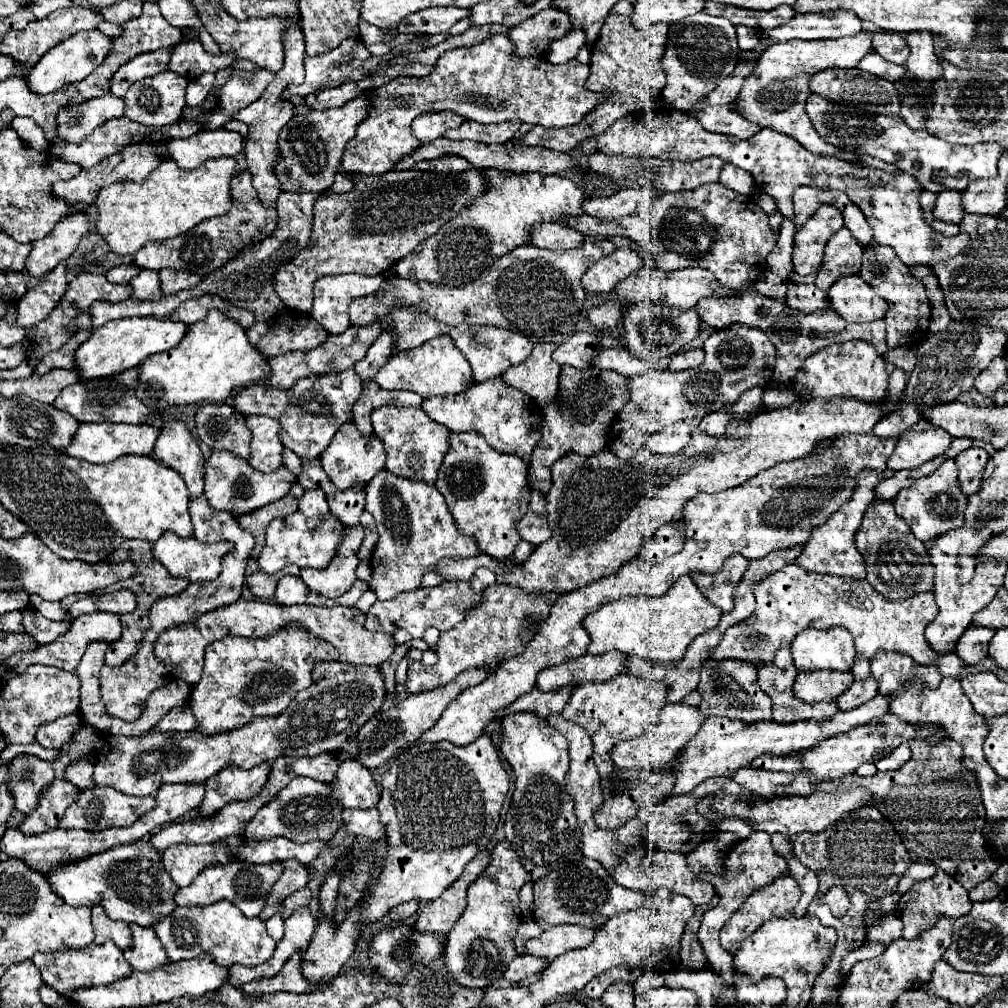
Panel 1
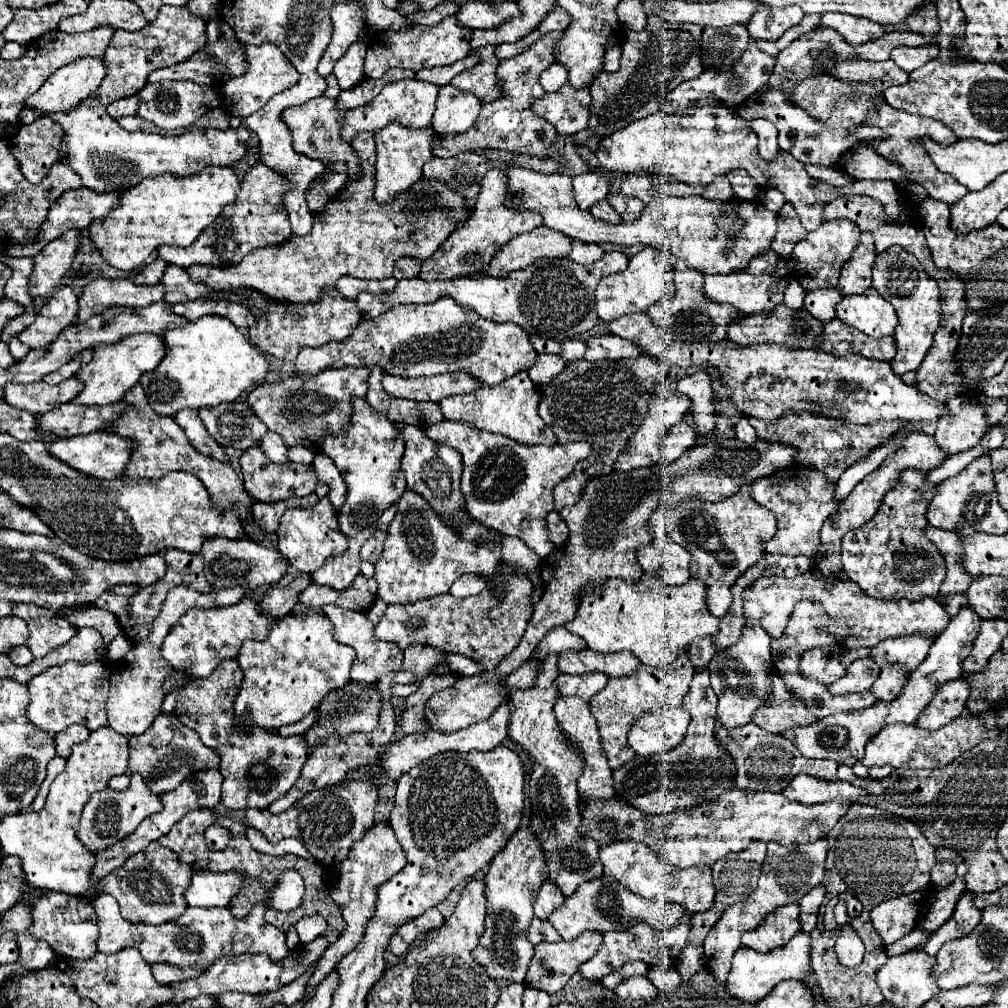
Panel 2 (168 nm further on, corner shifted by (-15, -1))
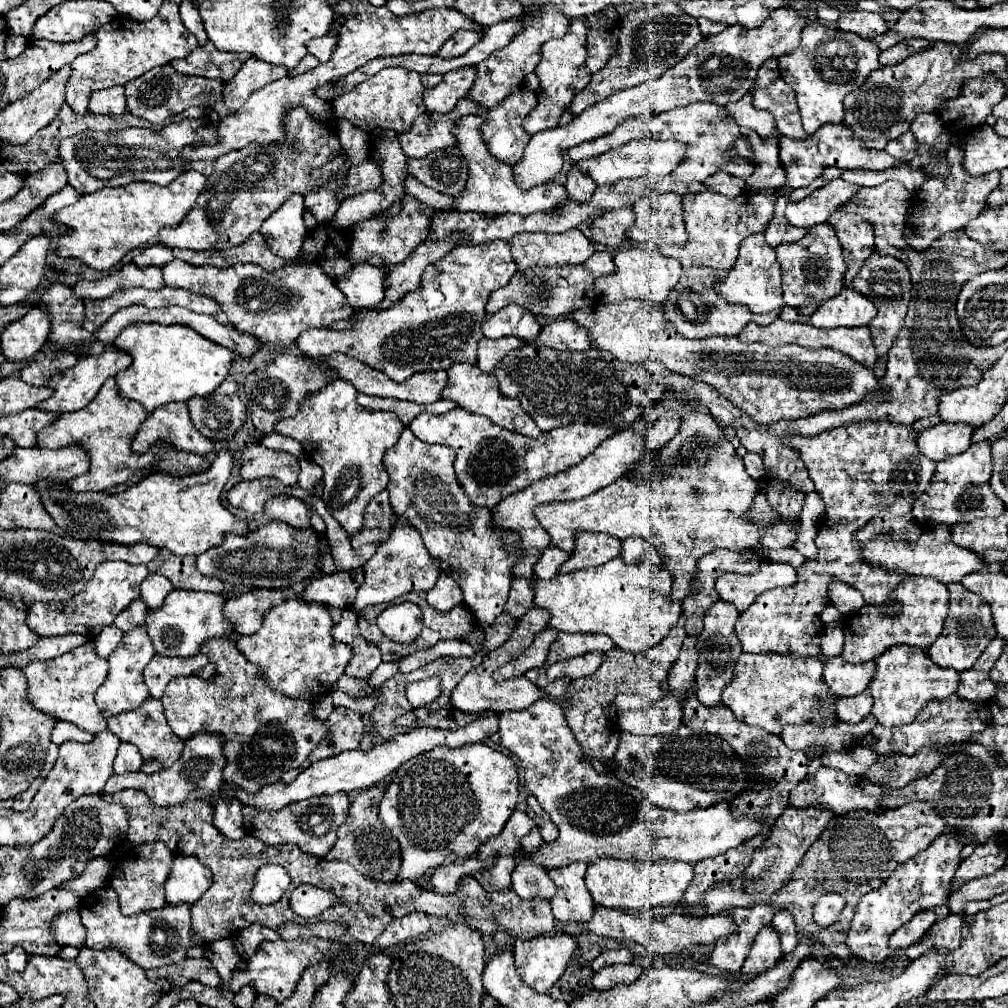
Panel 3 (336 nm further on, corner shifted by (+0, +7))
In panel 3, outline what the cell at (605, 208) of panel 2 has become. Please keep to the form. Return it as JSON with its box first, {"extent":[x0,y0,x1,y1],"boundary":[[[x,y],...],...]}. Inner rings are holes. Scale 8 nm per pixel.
{"extent":[566,169,596,203],"boundary":[[[570,169],[568,179],[566,179],[566,191],[574,201],[584,203],[596,191],[596,183],[592,183],[592,177],[588,177],[586,173],[582,173],[578,169]]]}

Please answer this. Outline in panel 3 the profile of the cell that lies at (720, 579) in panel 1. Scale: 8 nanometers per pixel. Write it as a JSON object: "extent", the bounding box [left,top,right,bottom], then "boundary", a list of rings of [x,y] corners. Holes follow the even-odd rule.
{"extent":[534,411,760,601],"boundary":[[[688,411],[678,435],[666,447],[662,447],[662,459],[678,461],[672,457],[678,457],[674,453],[678,453],[682,441],[688,437],[706,437],[708,441],[718,443],[720,449],[714,447],[712,453],[708,449],[708,455],[700,455],[704,459],[696,459],[692,465],[676,463],[672,467],[664,467],[664,475],[660,475],[660,479],[654,479],[650,485],[632,483],[632,479],[628,481],[628,477],[620,477],[612,485],[584,499],[538,505],[534,509],[536,517],[540,525],[548,529],[552,545],[564,551],[572,551],[574,535],[578,531],[598,531],[614,535],[618,539],[638,535],[652,545],[656,535],[656,547],[660,547],[658,551],[662,555],[664,569],[668,569],[668,573],[672,573],[674,577],[670,593],[672,601],[682,601],[690,593],[688,585],[696,573],[696,563],[702,555],[722,547],[742,551],[744,547],[756,545],[760,539],[760,529],[742,517],[756,497],[756,481],[746,473],[742,459],[736,455],[736,449],[708,413]]]}

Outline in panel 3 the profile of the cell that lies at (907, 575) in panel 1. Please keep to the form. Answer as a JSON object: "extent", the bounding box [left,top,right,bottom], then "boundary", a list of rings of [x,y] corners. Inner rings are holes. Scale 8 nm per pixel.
{"extent":[736,421,936,657],"boundary":[[[890,421],[852,423],[812,437],[792,435],[784,437],[784,443],[800,453],[800,459],[816,485],[816,493],[820,493],[826,505],[824,525],[820,525],[816,535],[818,557],[806,559],[804,565],[796,569],[796,585],[762,593],[754,605],[738,617],[736,635],[746,653],[820,657],[820,637],[824,633],[820,613],[828,603],[828,585],[832,579],[858,589],[868,605],[886,601],[892,589],[902,581],[902,575],[888,575],[886,571],[864,563],[854,533],[885,509],[908,513],[916,499],[916,489],[930,483],[936,463],[928,461],[928,457],[918,451],[916,431],[912,427]],[[816,623],[820,629],[814,627]]]}

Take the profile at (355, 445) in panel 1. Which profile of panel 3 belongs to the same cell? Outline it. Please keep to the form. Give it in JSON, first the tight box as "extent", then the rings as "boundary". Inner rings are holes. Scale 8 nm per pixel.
{"extent":[274,379,404,537],"boundary":[[[334,379],[332,383],[324,385],[324,389],[318,389],[316,393],[308,393],[306,399],[300,401],[300,411],[296,415],[292,415],[288,419],[280,419],[274,425],[276,433],[298,439],[304,447],[304,453],[312,455],[314,463],[318,463],[322,467],[322,471],[324,471],[322,499],[326,503],[328,511],[334,515],[336,521],[340,521],[344,525],[344,529],[348,531],[350,537],[354,537],[356,531],[362,527],[362,515],[364,515],[368,501],[374,495],[378,495],[380,491],[384,491],[388,485],[388,473],[384,471],[382,457],[384,457],[386,449],[396,445],[402,429],[404,429],[404,425],[394,413],[370,411],[370,409],[364,409],[362,405],[358,405],[356,389],[348,381],[342,381],[342,379]]]}

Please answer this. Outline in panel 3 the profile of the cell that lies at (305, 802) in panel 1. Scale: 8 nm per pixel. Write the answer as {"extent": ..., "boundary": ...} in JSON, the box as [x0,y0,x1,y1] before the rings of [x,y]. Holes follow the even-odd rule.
{"extent":[242,793,350,857],"boundary":[[[336,793],[336,795],[322,795],[322,797],[312,797],[312,799],[306,799],[306,801],[298,801],[298,803],[286,805],[284,809],[274,811],[274,813],[258,811],[254,807],[242,807],[244,829],[246,829],[248,835],[258,837],[268,845],[292,843],[292,845],[298,845],[300,849],[304,849],[306,853],[312,853],[316,857],[326,857],[326,853],[336,843],[338,827],[348,817],[348,805],[350,805],[348,795]]]}

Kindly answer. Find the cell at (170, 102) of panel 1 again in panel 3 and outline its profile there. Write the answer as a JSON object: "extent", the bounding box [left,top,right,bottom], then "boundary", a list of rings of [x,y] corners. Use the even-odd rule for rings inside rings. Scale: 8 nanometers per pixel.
{"extent":[126,65,222,125],"boundary":[[[172,65],[154,67],[142,77],[136,77],[128,81],[126,87],[126,99],[128,99],[128,111],[140,119],[146,119],[154,125],[162,125],[168,117],[182,113],[188,107],[214,107],[222,99],[222,83],[212,81],[208,77],[190,77],[180,75]]]}

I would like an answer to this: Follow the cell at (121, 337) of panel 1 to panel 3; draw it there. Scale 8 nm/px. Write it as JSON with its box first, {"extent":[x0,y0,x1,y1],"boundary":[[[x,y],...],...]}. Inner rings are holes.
{"extent":[36,349,132,413],"boundary":[[[106,349],[102,355],[96,357],[82,357],[72,369],[66,369],[62,373],[58,373],[56,377],[52,377],[52,381],[48,381],[48,387],[54,389],[52,397],[42,401],[40,405],[36,405],[38,409],[44,409],[48,413],[70,413],[70,411],[78,411],[84,409],[100,391],[100,387],[104,385],[104,381],[108,377],[116,377],[118,371],[130,367],[132,357],[124,351],[116,351],[116,349]]]}

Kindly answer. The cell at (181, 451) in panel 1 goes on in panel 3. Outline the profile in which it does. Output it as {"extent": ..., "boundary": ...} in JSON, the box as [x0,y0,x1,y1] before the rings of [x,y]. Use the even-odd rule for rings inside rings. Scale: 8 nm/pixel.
{"extent":[132,403,214,455],"boundary":[[[168,403],[150,413],[132,441],[132,451],[146,453],[146,449],[150,449],[150,445],[156,441],[168,441],[176,445],[176,449],[200,455],[214,451],[212,441],[198,433],[198,429],[192,425],[186,403]]]}

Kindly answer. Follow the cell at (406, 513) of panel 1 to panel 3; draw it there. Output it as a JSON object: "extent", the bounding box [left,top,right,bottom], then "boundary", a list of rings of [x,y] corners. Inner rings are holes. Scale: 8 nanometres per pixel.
{"extent":[352,517,440,611],"boundary":[[[396,517],[396,529],[392,529],[390,539],[380,543],[378,553],[364,565],[364,585],[358,589],[356,601],[352,603],[352,611],[362,611],[368,605],[390,603],[392,599],[410,593],[410,591],[428,591],[436,583],[440,575],[440,563],[430,557],[420,541],[420,533],[406,525],[400,517]]]}

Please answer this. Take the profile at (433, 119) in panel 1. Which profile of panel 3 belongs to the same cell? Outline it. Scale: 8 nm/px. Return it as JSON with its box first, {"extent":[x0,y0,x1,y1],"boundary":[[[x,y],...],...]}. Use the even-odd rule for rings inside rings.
{"extent":[424,67,476,113],"boundary":[[[460,67],[444,75],[442,83],[424,91],[424,105],[430,113],[450,113],[468,93],[476,79],[476,67]]]}

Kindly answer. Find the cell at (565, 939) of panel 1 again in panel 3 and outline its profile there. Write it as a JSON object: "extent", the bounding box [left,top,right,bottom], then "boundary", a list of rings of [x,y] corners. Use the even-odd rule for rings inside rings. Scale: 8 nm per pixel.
{"extent":[516,935,576,993],"boundary":[[[542,935],[528,941],[516,941],[516,969],[528,987],[538,993],[548,993],[566,971],[574,949],[576,941],[572,935]]]}

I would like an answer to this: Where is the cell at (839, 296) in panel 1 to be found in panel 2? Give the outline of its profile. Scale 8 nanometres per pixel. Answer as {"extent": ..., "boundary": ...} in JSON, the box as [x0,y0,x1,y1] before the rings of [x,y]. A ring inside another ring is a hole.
{"extent":[837,287,897,337],"boundary":[[[873,287],[867,293],[843,297],[837,305],[837,317],[869,337],[893,335],[897,313]]]}

